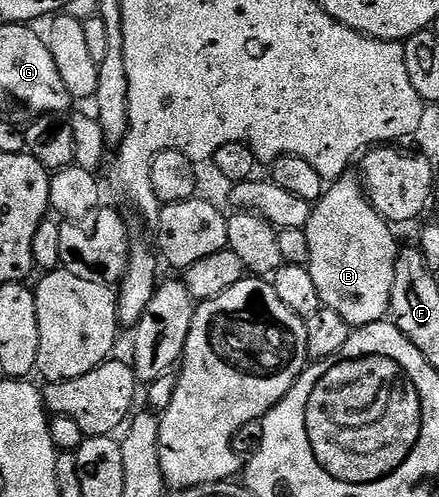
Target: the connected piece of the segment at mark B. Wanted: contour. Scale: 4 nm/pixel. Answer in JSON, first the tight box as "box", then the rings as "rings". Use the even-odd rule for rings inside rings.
{"box":[306,173,400,329],"rings":[[[351,173],[336,179],[324,190],[323,196],[311,208],[311,216],[306,225],[309,251],[306,266],[317,284],[317,293],[324,307],[333,309],[352,329],[364,327],[370,323],[382,323],[388,318],[391,310],[393,293],[393,273],[395,258],[399,255],[400,244],[395,243],[392,224],[382,219],[375,211],[375,206],[367,198],[363,184]]]}

